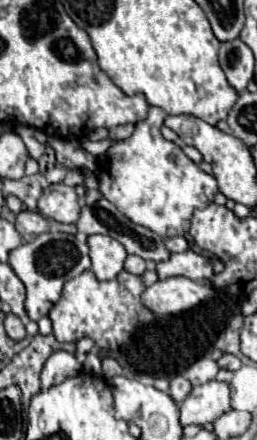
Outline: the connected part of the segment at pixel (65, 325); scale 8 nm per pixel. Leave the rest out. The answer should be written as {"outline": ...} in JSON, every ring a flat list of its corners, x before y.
{"outline":[[84,270,80,276,66,282,62,298,58,300,58,304,54,304,54,308,48,314,54,324,54,336,58,338,58,342,76,342,78,338,88,336,96,342,98,348,104,350,116,350,122,344,128,344,140,326,154,322,156,318,140,302,144,290,146,290,144,278,134,276,126,270,122,270,118,278,106,282,96,280,92,270]]}

